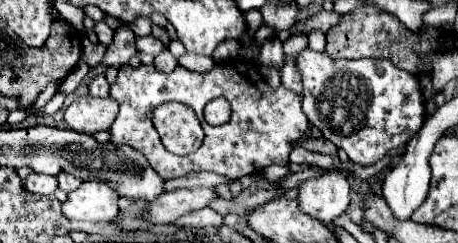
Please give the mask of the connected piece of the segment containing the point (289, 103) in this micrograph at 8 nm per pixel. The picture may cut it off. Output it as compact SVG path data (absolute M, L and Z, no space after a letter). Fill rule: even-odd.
M237 59L237 61L221 61L207 73L189 71L183 65L177 65L173 73L161 73L155 65L139 65L131 67L125 63L115 83L111 85L111 95L119 101L119 115L109 127L111 143L115 145L129 145L145 155L149 165L163 177L183 177L189 171L213 171L227 179L239 179L245 175L261 173L269 165L287 165L289 153L295 143L303 137L309 129L307 115L301 109L301 95L285 89L279 85L277 89L269 87L267 81L261 77L257 63L251 59ZM225 97L231 107L231 121L219 127L211 127L203 119L203 107L215 99ZM169 99L193 99L193 109L201 121L205 131L205 141L201 151L193 155L179 157L169 153L159 135L153 127L153 109Z

